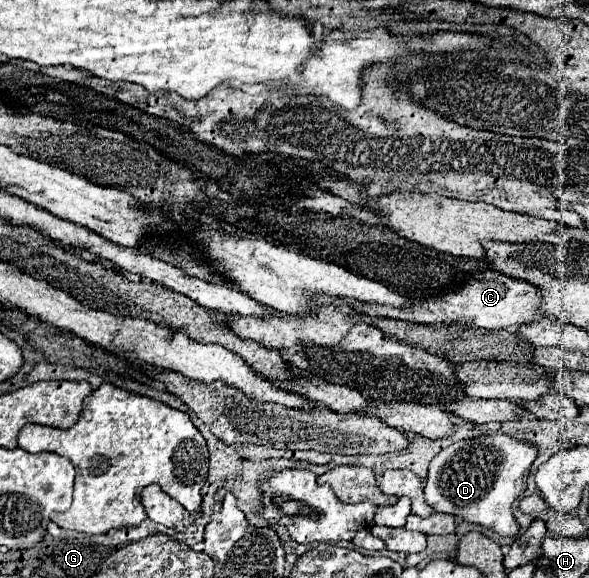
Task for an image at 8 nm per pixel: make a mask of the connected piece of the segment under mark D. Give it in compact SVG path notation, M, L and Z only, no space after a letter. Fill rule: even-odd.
M496 433L478 439L464 439L442 449L430 463L424 499L438 513L450 513L462 521L482 525L498 535L512 537L518 523L512 515L512 503L524 493L530 467L536 459L536 447Z

